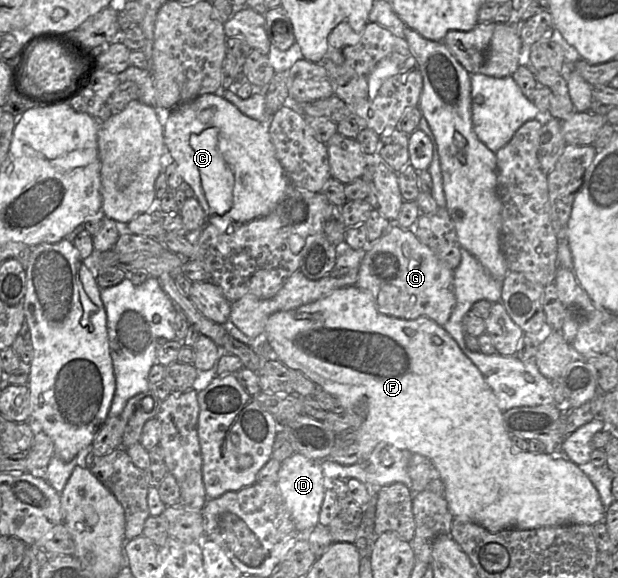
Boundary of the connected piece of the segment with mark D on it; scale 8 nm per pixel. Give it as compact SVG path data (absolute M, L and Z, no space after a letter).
M295 453L281 463L278 472L278 488L298 532L307 532L317 524L325 492L325 476L321 461L314 461Z

